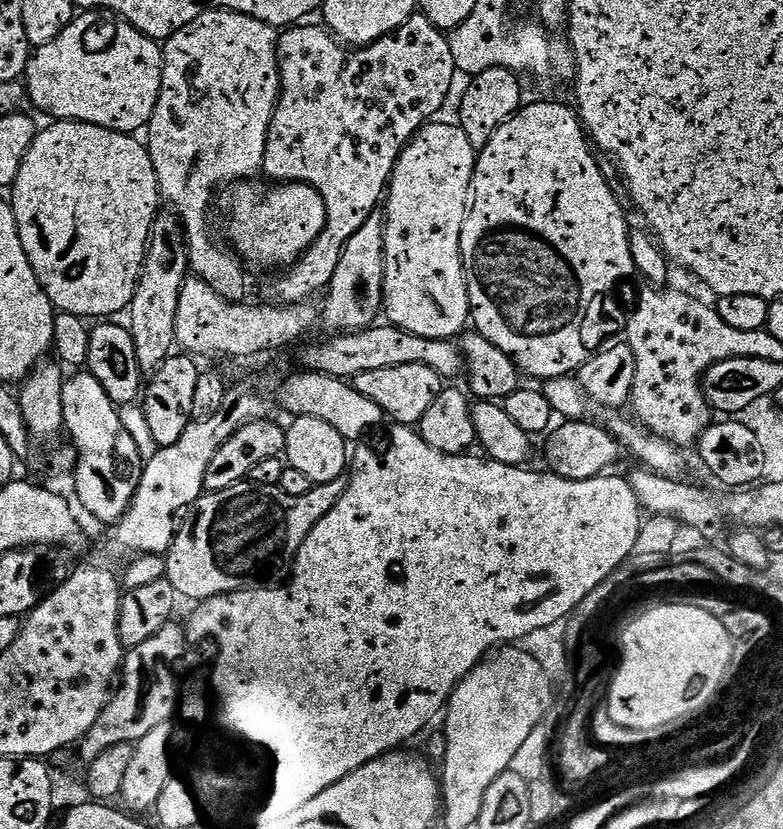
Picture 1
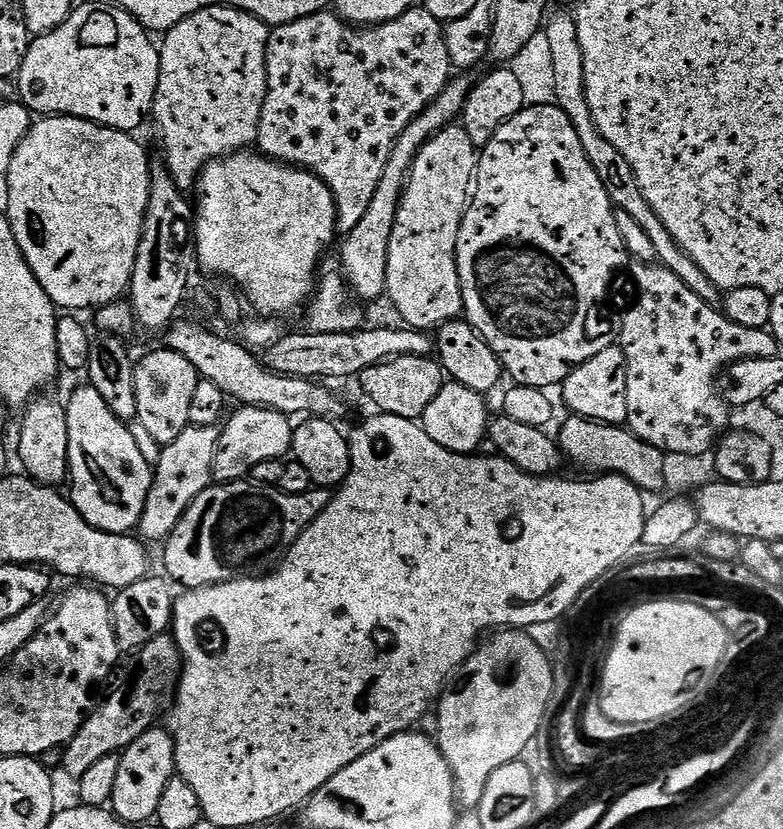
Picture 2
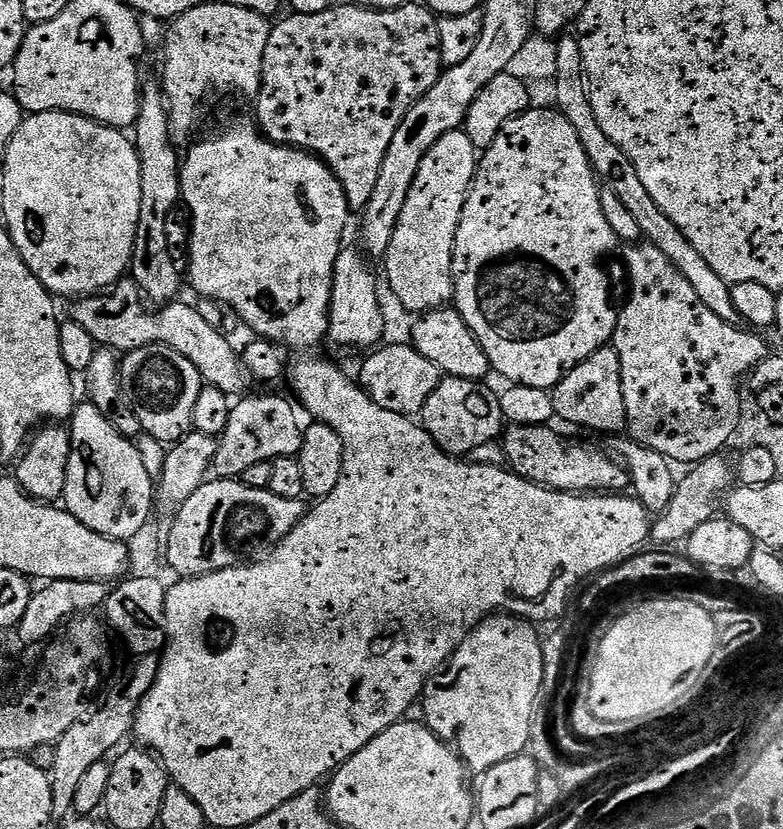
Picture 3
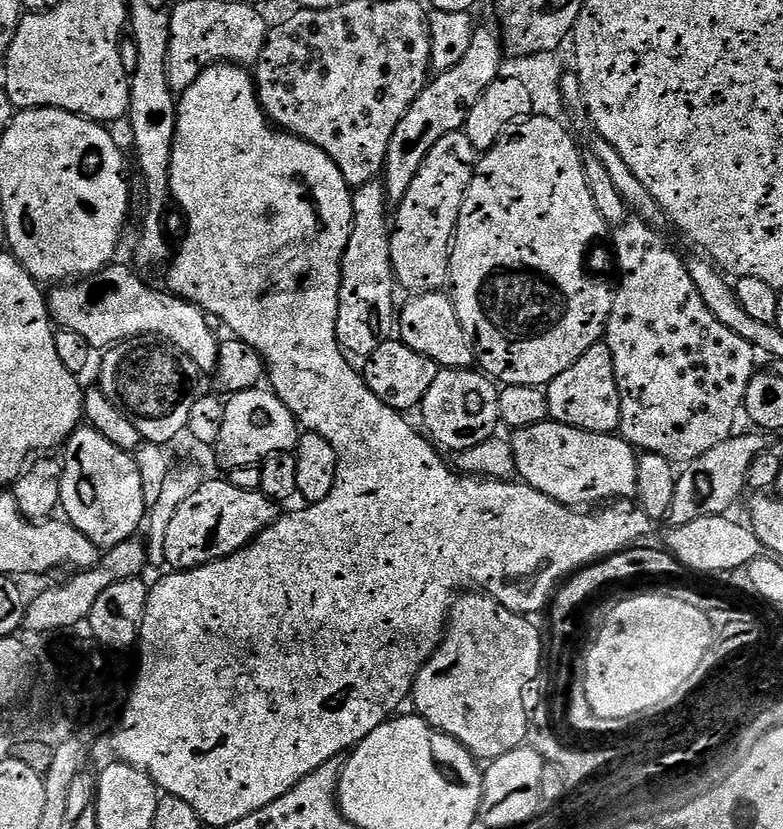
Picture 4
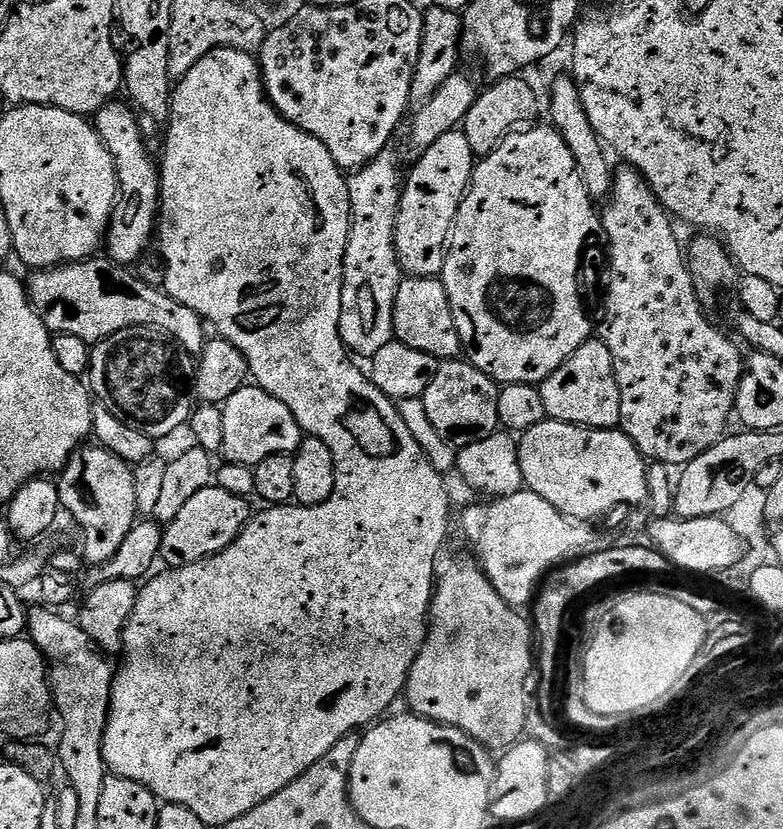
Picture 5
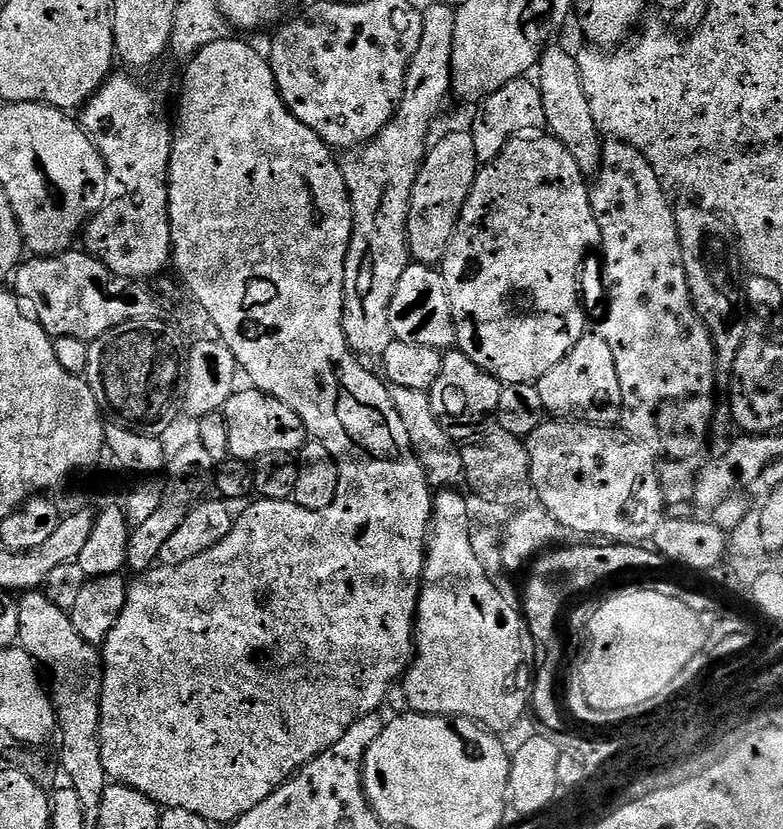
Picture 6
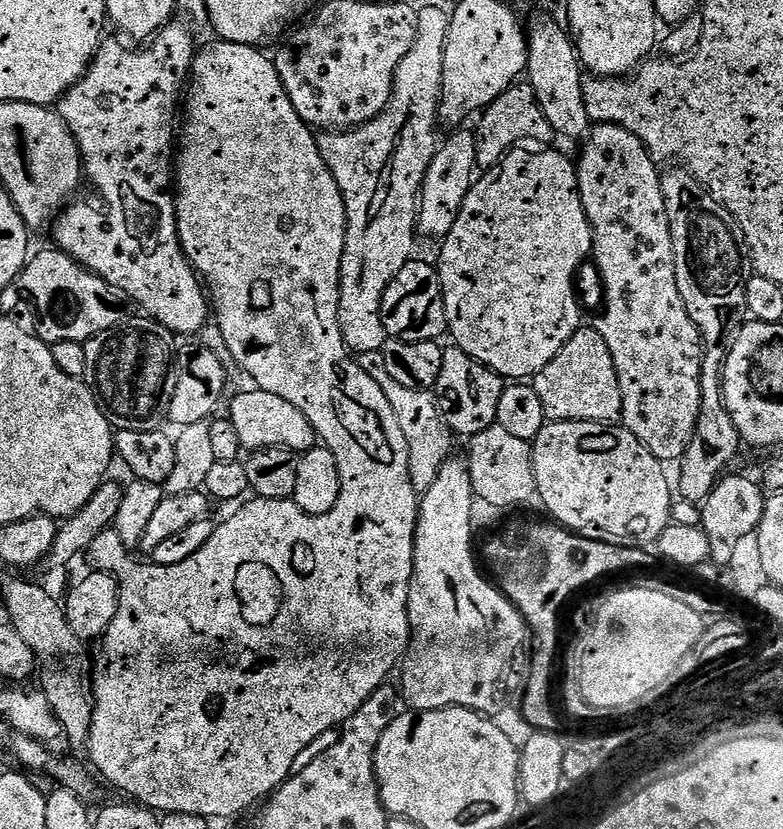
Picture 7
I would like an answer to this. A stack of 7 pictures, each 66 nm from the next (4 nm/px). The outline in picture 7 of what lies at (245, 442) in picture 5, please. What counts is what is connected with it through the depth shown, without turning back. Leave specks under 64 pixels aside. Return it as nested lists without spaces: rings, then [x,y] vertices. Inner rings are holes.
[[[251,391],[240,392],[232,400],[230,419],[234,430],[238,430],[241,449],[288,448],[292,452],[303,454],[317,447],[318,437],[314,426],[310,426],[310,418],[306,418],[298,406],[286,402],[286,398],[278,398],[278,394]]]

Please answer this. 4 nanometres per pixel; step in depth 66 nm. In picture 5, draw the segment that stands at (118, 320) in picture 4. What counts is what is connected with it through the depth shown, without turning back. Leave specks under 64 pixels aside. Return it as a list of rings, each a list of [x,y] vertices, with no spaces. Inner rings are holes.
[[[89,258],[76,264],[59,264],[57,268],[41,268],[31,275],[26,280],[28,297],[53,334],[74,334],[74,338],[82,338],[89,346],[95,346],[100,340],[127,328],[147,326],[162,329],[192,358],[199,357],[204,351],[206,324],[193,308],[182,306],[182,302],[170,298],[159,287],[151,288],[132,270],[107,258]]]

